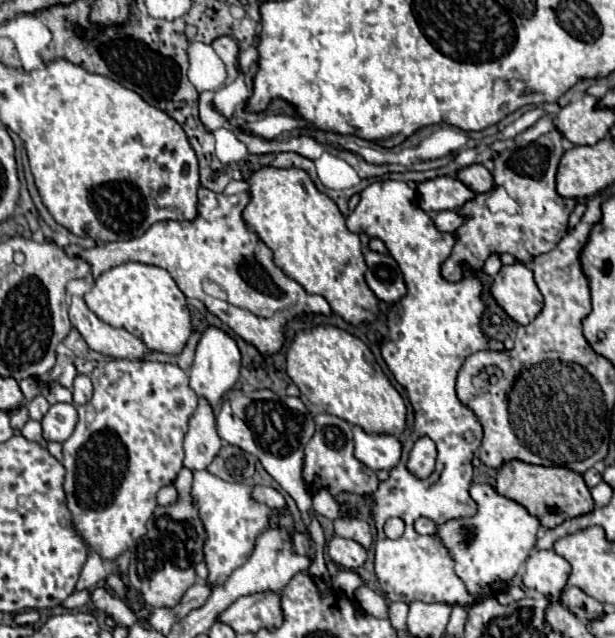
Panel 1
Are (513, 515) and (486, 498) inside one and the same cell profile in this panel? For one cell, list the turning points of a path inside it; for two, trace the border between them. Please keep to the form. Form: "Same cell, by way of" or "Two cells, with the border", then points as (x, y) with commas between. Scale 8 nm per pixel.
Same cell, by way of (502, 501)

